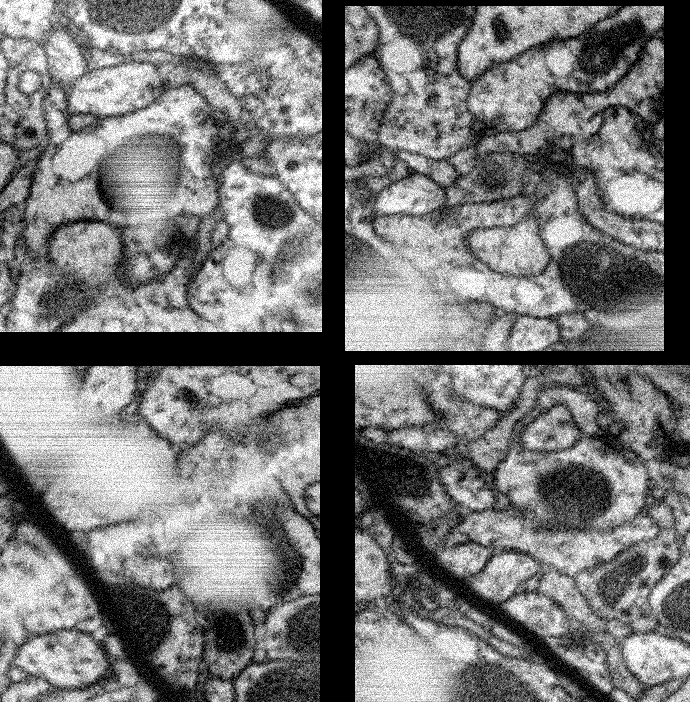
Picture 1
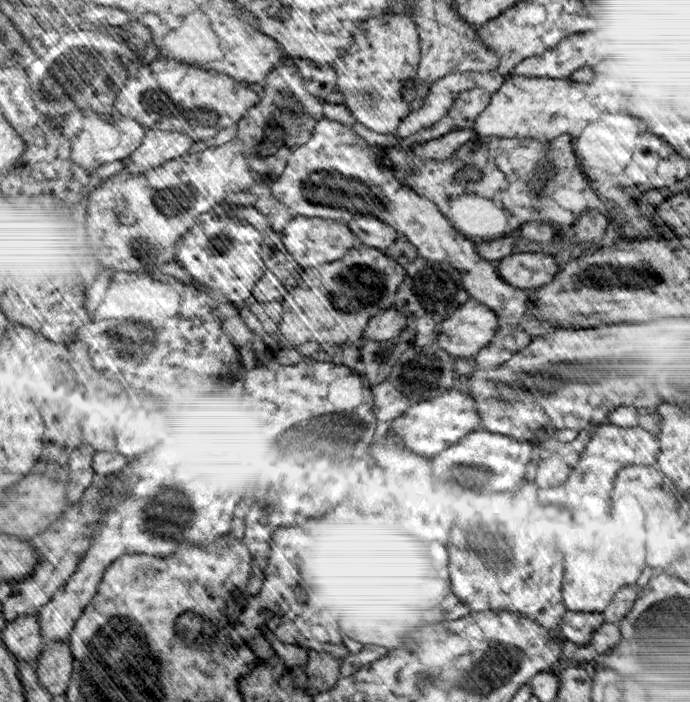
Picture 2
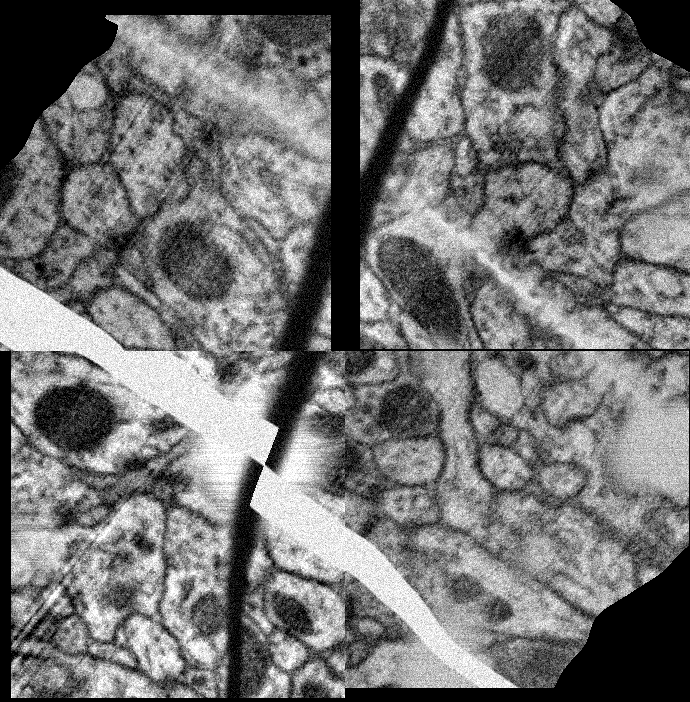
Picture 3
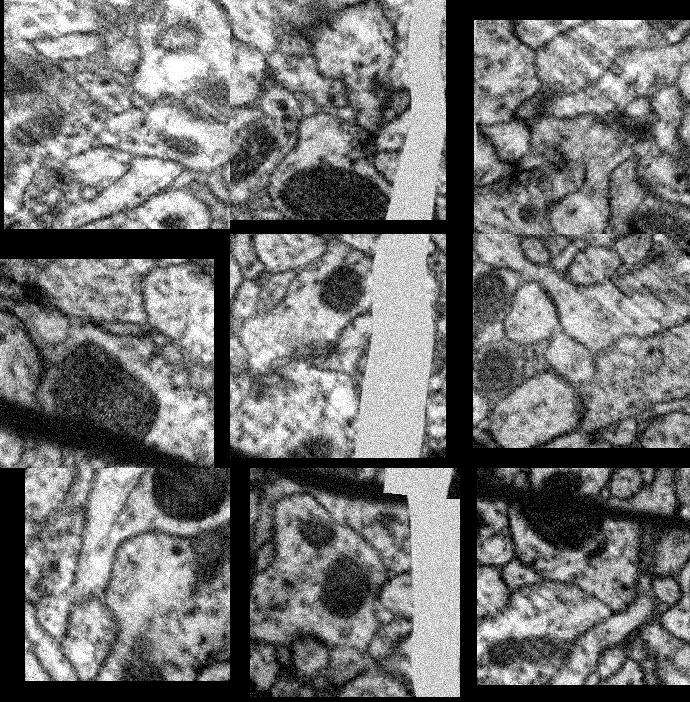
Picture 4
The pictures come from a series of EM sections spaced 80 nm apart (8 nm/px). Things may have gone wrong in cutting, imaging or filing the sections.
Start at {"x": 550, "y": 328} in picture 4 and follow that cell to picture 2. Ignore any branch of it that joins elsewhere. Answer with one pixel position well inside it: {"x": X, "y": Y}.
{"x": 474, "y": 326}

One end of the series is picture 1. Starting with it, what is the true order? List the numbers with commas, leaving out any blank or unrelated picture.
1, 4, 3, 2

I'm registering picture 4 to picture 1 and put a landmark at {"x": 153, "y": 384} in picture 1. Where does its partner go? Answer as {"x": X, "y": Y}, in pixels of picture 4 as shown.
{"x": 574, "y": 305}

